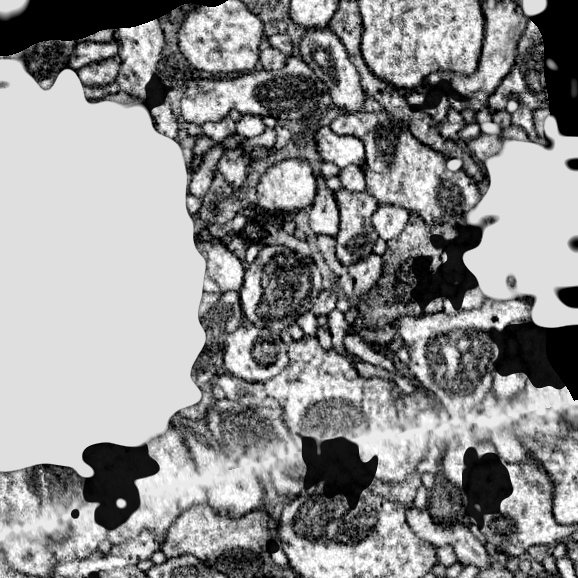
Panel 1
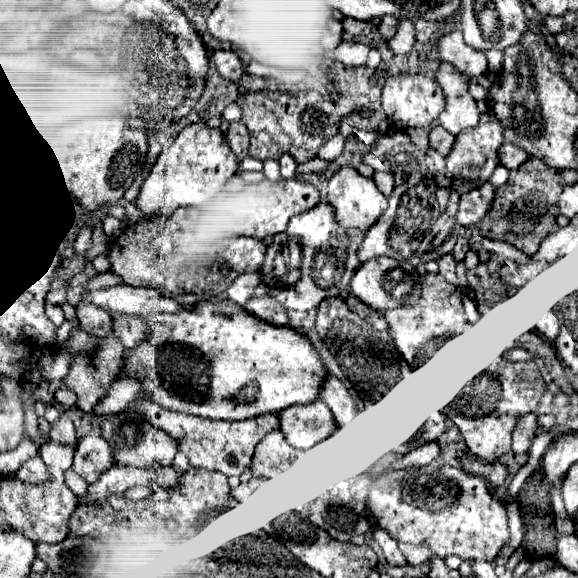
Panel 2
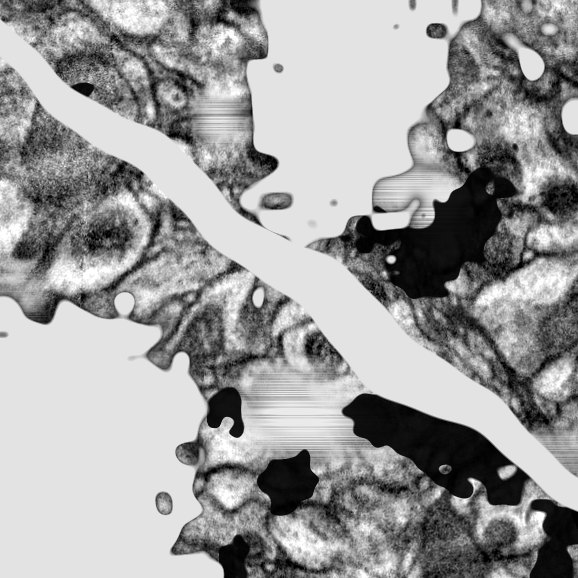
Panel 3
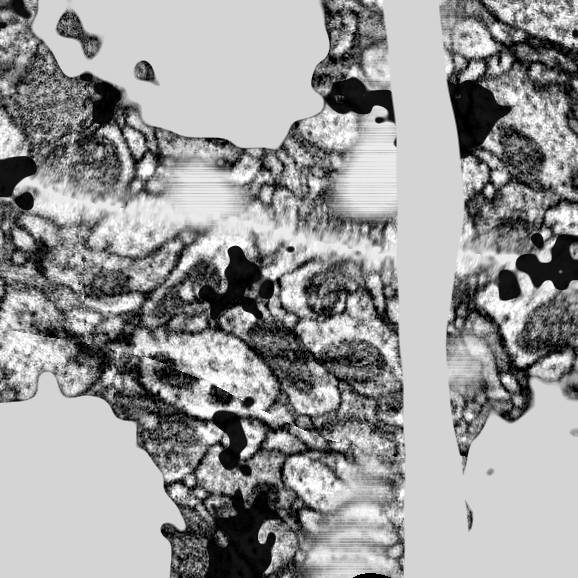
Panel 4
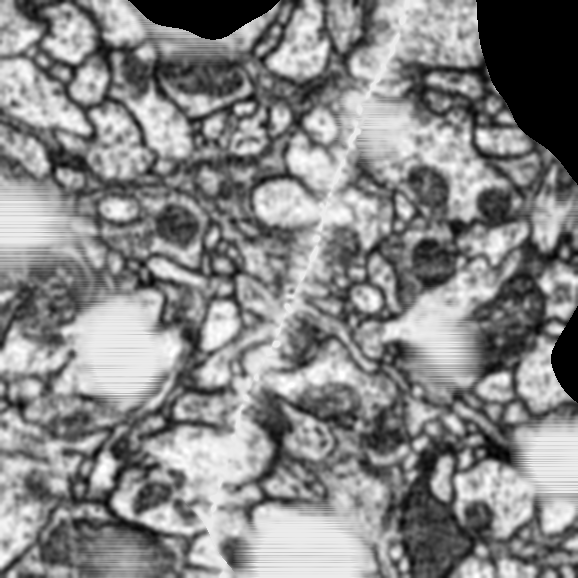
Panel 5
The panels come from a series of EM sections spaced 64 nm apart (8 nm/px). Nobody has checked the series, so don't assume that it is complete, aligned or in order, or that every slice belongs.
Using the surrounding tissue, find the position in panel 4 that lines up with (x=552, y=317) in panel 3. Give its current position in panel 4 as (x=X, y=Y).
(x=568, y=299)

